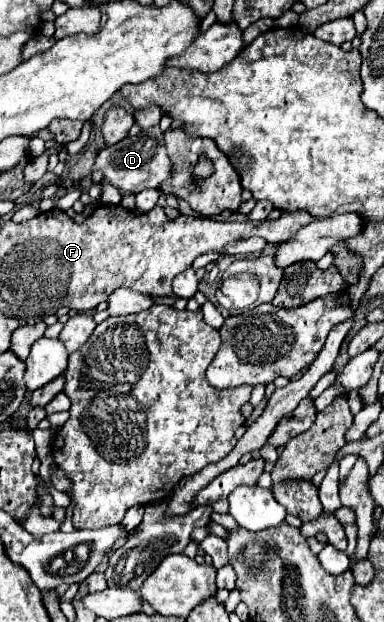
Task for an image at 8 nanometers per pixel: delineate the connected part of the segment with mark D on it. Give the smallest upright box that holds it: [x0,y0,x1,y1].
[91,126,171,194]

